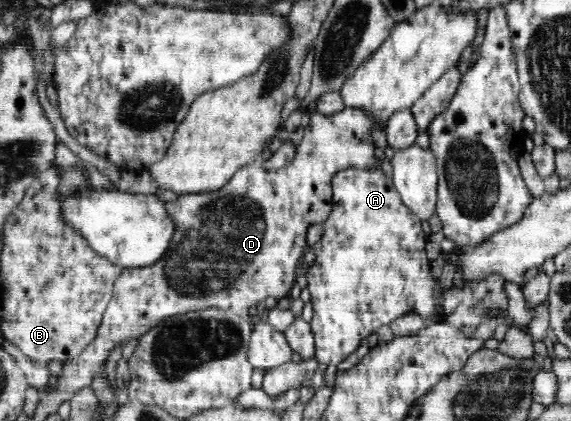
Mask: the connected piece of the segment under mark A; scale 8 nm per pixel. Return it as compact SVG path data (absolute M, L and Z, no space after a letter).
M379 166L370 169L362 169L357 167L349 167L340 170L336 176L332 176L332 193L333 193L333 208L330 210L329 216L322 224L320 240L313 245L314 252L316 254L316 260L309 266L309 270L305 277L307 278L307 287L311 294L311 302L313 306L313 317L310 321L311 331L315 340L315 359L318 362L322 362L330 366L330 364L340 364L342 360L346 360L346 357L354 352L360 344L360 340L364 340L376 332L383 324L390 324L396 318L400 316L406 316L406 314L417 314L424 320L435 320L436 323L445 323L454 325L458 329L466 329L471 331L477 328L482 322L486 322L488 318L499 318L490 315L490 310L507 310L508 297L506 297L506 289L504 289L504 282L506 280L499 278L499 276L490 276L488 280L480 280L470 284L455 283L453 291L447 293L437 292L438 280L432 277L431 274L431 261L427 258L427 252L425 244L427 243L427 236L421 227L421 220L410 209L408 209L402 201L400 194L396 191L394 182L390 177L386 177Z

